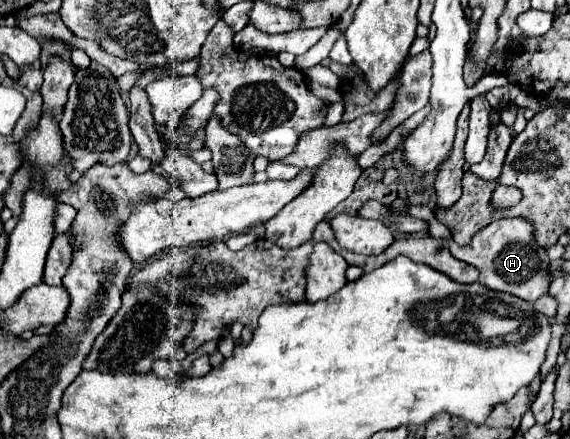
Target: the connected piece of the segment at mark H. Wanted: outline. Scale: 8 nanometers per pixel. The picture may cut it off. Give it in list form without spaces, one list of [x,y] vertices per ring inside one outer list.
[[[427,205],[411,206],[407,214],[429,221],[429,235],[433,235],[437,239],[445,239],[449,243],[451,255],[455,259],[465,261],[467,265],[479,269],[479,273],[481,273],[479,283],[485,285],[487,289],[505,291],[505,293],[511,293],[529,303],[533,303],[541,295],[547,295],[547,287],[551,283],[549,273],[547,273],[549,257],[543,247],[539,247],[535,241],[531,241],[531,223],[525,223],[525,219],[499,219],[497,223],[491,223],[483,231],[479,231],[479,235],[475,235],[471,245],[459,247],[453,241],[453,237],[449,235],[447,227],[437,221],[433,211]]]

